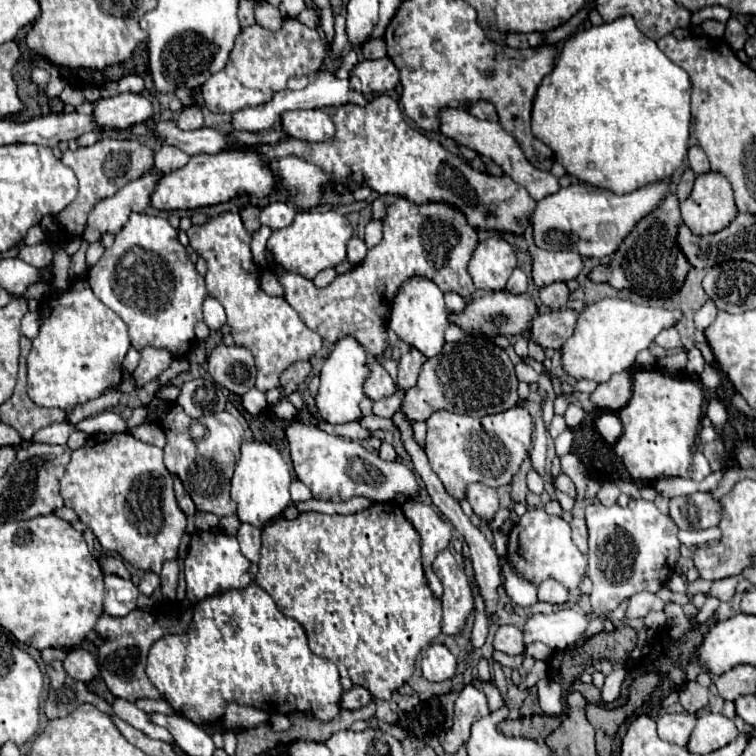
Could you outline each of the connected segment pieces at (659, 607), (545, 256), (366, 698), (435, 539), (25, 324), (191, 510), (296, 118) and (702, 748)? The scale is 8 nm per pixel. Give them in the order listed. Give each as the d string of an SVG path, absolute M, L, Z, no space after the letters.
M635 593L633 597L629 597L629 605L627 605L627 619L635 619L635 617L645 617L649 611L663 611L663 601L653 595L653 593Z
M531 229L525 231L525 239L529 243L529 253L533 257L533 285L535 289L541 289L545 285L551 285L555 281L569 281L575 279L577 273L583 269L583 259L575 251L547 251L539 249L533 243Z
M355 685L351 691L345 691L345 693L343 693L341 705L343 705L343 709L351 709L351 711L353 711L353 709L365 707L365 705L371 703L371 701L373 701L373 695L371 695L367 689Z
M405 501L403 505L403 513L405 517L413 523L413 527L417 529L419 537L421 537L421 551L423 551L423 569L425 569L425 577L427 577L427 583L429 583L429 589L433 591L433 595L437 599L441 599L443 595L443 587L441 587L441 581L437 579L437 575L433 573L431 569L431 563L435 559L435 555L443 549L449 547L449 541L451 541L451 533L453 533L453 527L443 521L435 511L433 507L429 505L423 505L419 501Z
M27 311L25 317L23 317L23 321L21 321L21 333L23 333L27 339L33 339L33 337L39 333L39 325L41 325L39 313Z
M173 477L175 479L175 495L177 495L177 503L179 503L179 507L181 507L181 511L191 519L193 515L195 515L195 505L193 505L193 501L191 501L191 497L187 495L187 491L183 489L183 483L179 481L179 477Z
M295 109L281 117L281 127L287 135L303 141L327 141L335 135L331 117L323 109Z
M703 713L693 729L687 749L697 755L707 755L715 749L725 747L727 743L735 741L739 735L735 723L721 713Z

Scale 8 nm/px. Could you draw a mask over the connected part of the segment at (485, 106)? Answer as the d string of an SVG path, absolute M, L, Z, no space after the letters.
M477 101L469 107L469 113L477 119L485 119L485 121L497 121L497 111L489 101Z

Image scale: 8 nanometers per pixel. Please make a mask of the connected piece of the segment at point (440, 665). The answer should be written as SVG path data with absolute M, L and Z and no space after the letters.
M433 643L423 651L421 669L427 681L445 681L455 675L457 657L441 643Z

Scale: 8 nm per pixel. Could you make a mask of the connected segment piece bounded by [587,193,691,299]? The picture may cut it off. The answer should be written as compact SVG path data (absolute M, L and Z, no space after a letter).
M671 193L655 211L651 211L635 225L633 233L629 233L617 247L613 259L609 263L593 267L587 277L595 283L609 283L613 289L629 289L649 299L669 299L683 287L683 281L691 267L677 243L677 231L681 223L683 219L679 213L679 199Z

